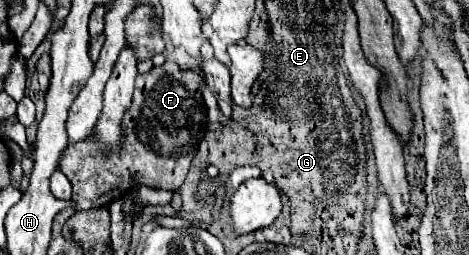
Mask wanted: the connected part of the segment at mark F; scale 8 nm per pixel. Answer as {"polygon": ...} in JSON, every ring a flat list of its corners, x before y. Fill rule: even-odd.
{"polygon":[[174,62,154,66,148,74,138,76,132,106,124,114,124,142,108,158,104,170,92,170,92,150,88,150,86,140,66,148,66,176,72,182,72,200,80,210,106,206,120,196,124,198,128,188,138,182,150,188,178,190,204,140,206,126,208,110,200,94,200,76,192,70,182,70]]}

